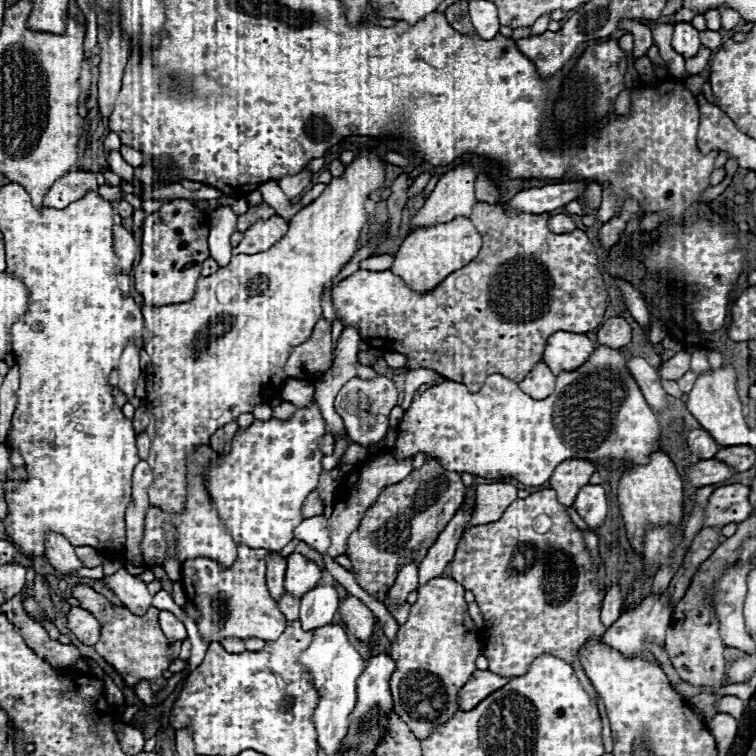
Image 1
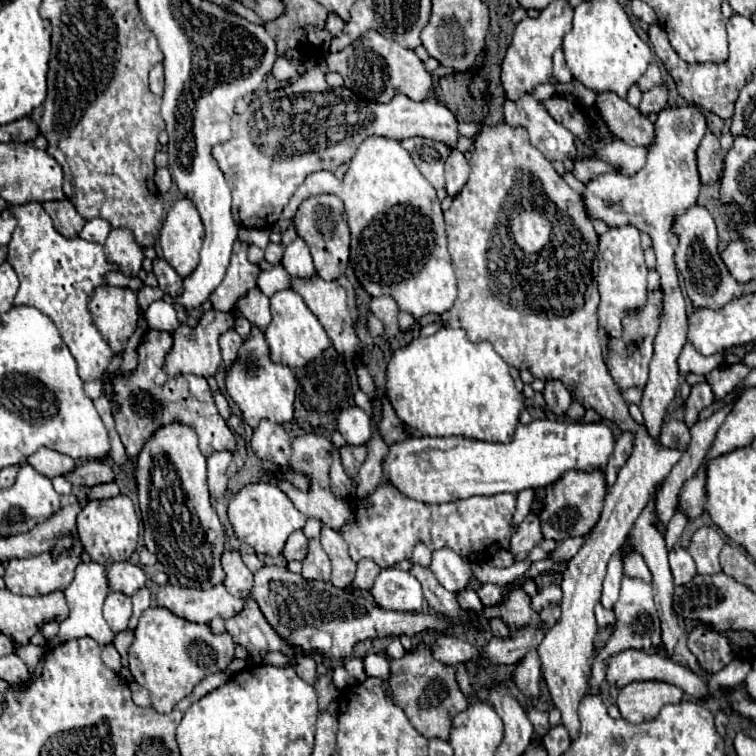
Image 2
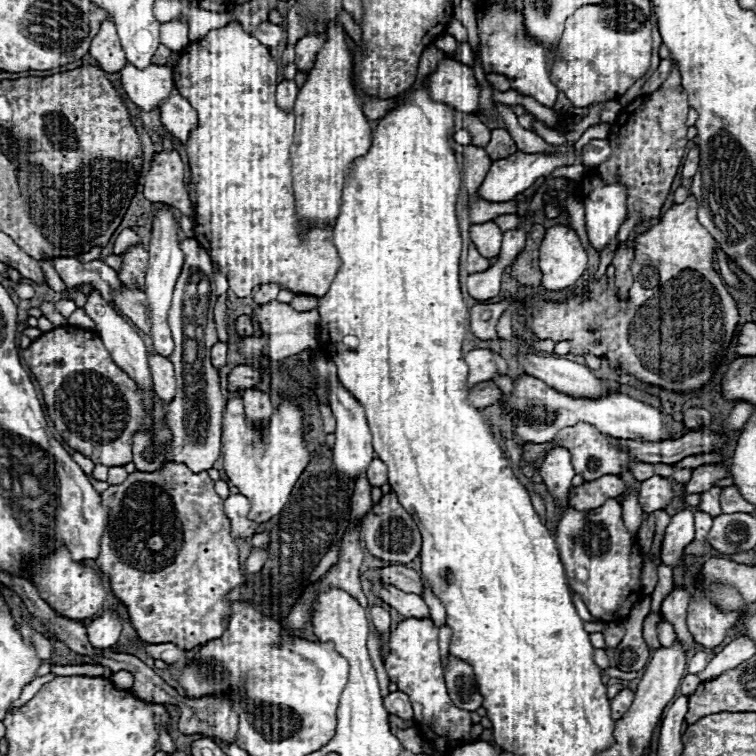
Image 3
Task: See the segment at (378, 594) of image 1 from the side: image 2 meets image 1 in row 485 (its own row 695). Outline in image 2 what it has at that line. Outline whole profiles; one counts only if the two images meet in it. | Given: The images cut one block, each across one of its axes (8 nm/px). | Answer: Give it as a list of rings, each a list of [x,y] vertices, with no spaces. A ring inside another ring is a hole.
[[[422,644],[412,652],[406,652],[402,660],[390,660],[392,676],[388,678],[394,702],[404,708],[410,724],[424,736],[424,738],[440,738],[448,740],[452,730],[452,718],[468,708],[468,698],[460,692],[456,684],[456,672],[450,666],[440,664],[432,658],[430,650]]]

